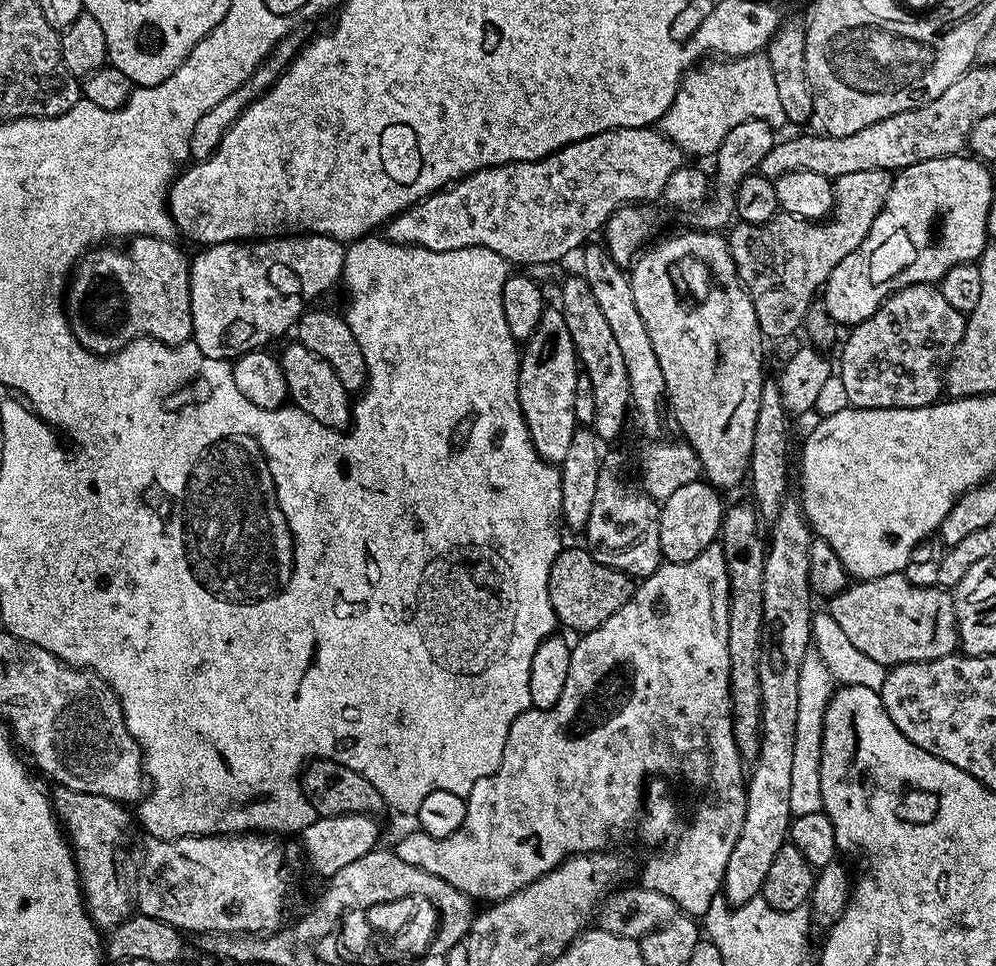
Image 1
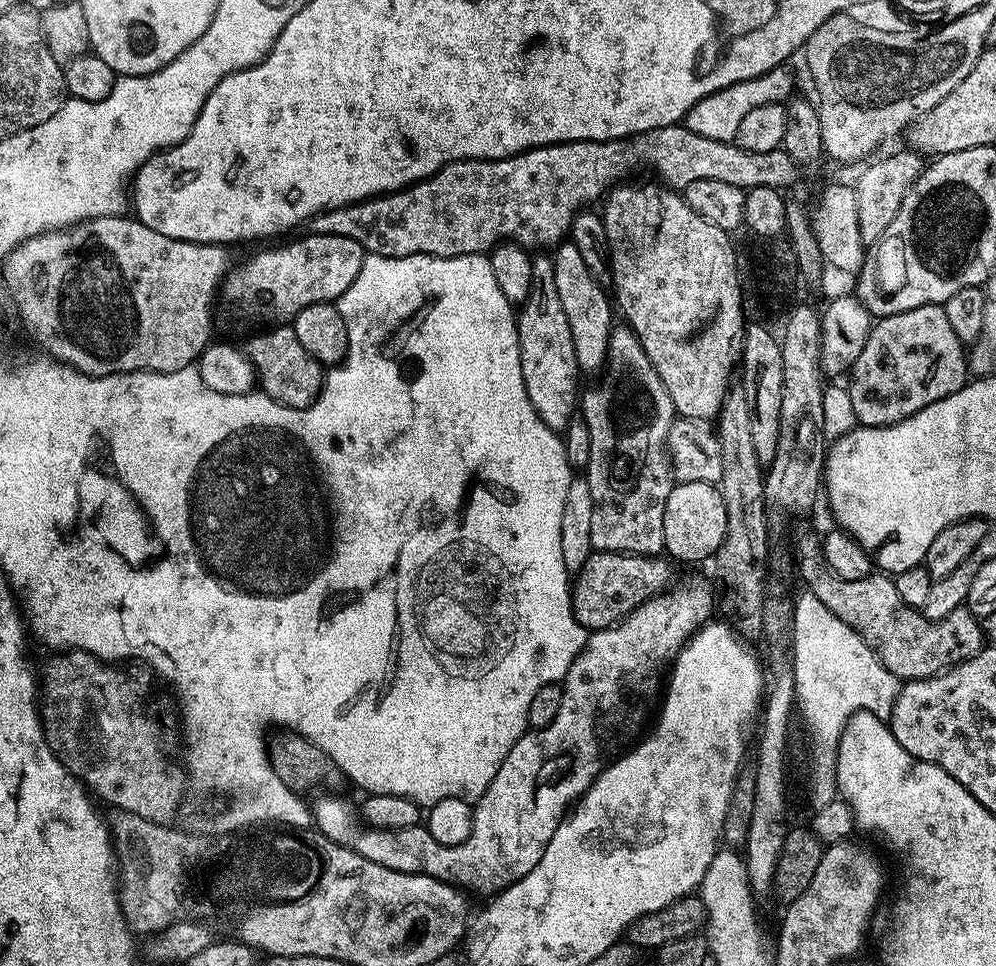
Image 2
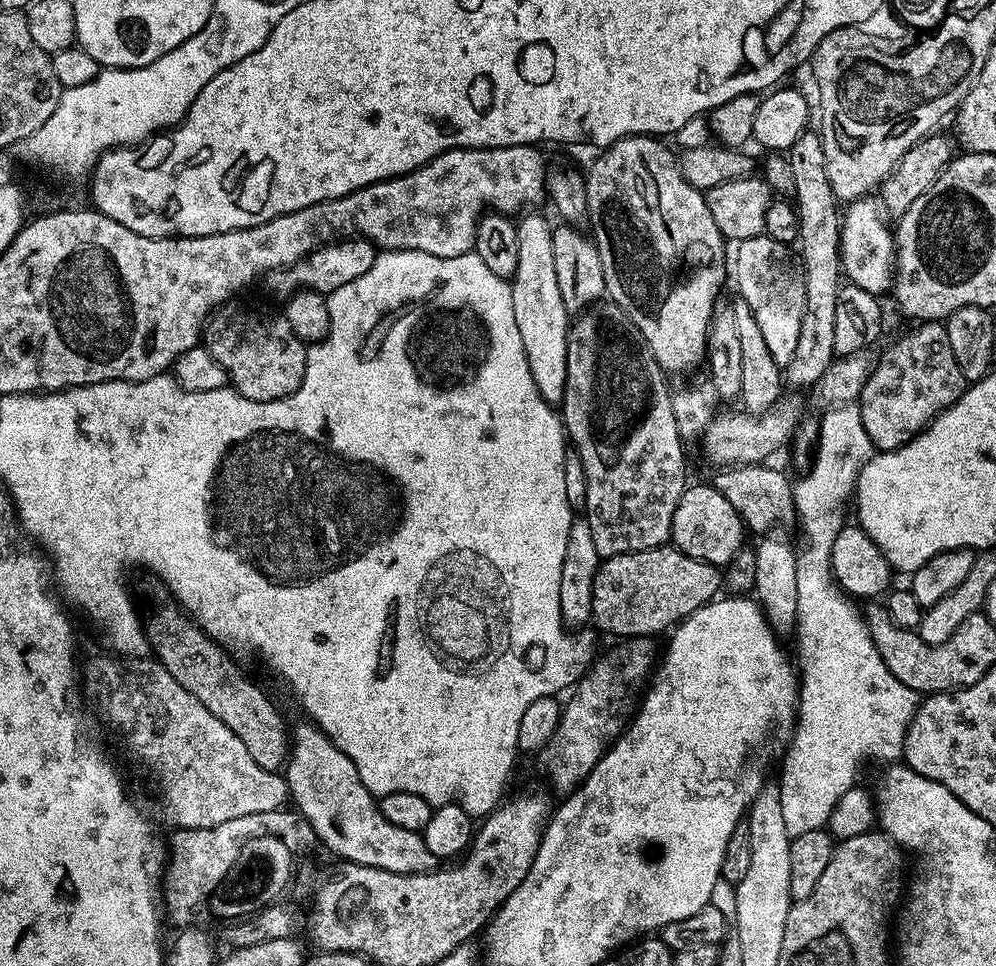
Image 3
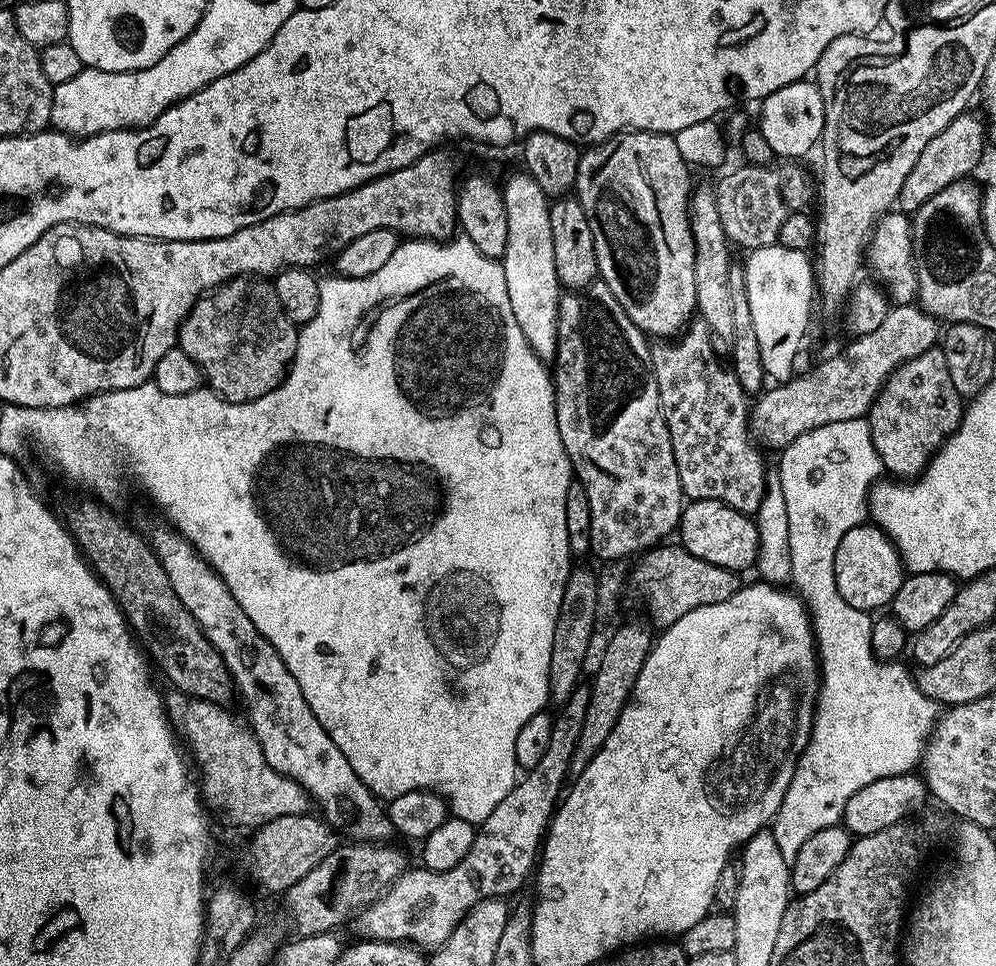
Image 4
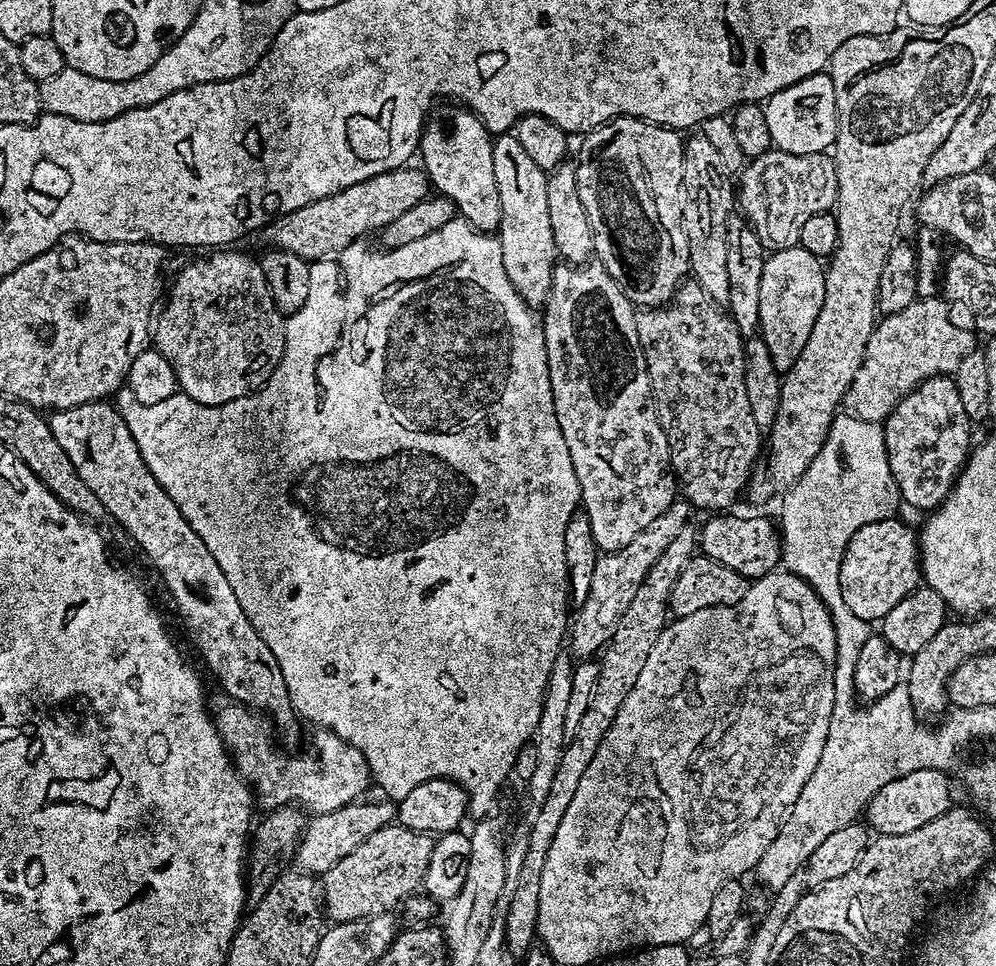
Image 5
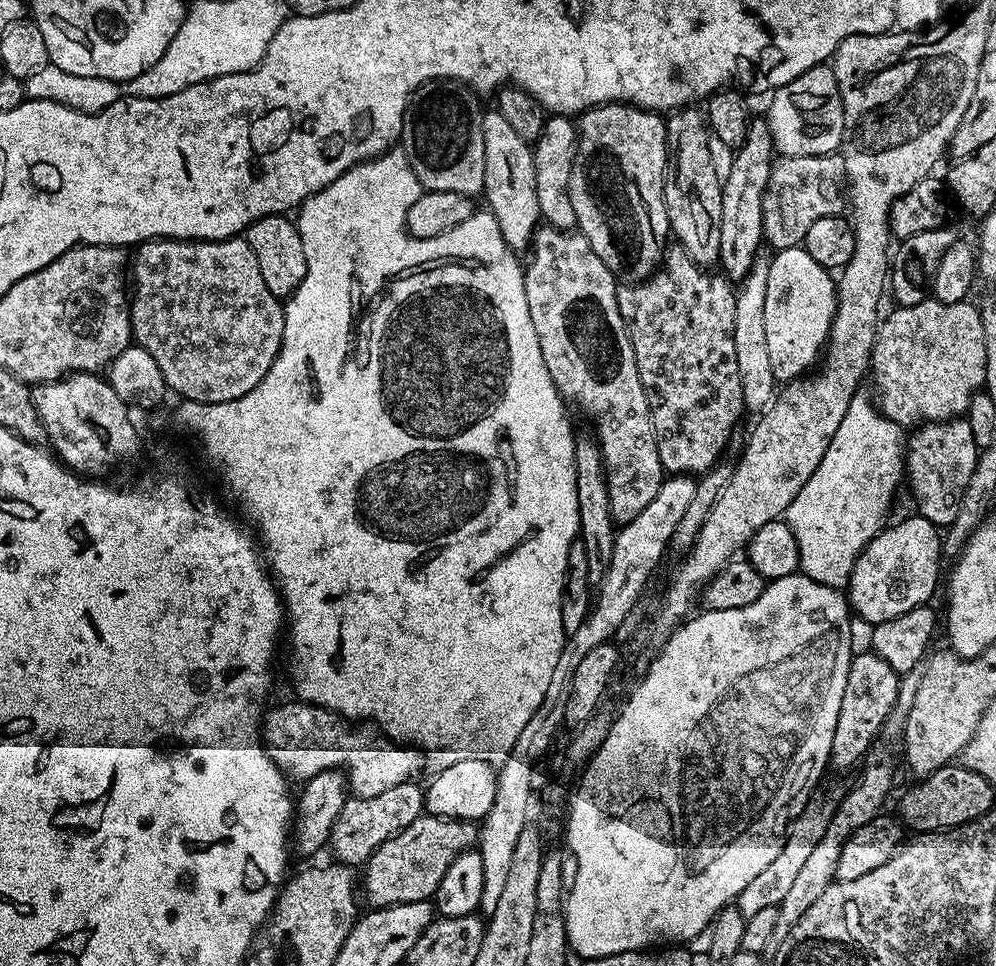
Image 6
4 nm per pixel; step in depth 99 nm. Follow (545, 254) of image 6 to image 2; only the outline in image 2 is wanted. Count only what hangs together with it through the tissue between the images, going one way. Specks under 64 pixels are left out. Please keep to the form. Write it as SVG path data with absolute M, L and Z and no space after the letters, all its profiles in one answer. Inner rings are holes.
M613 327L608 347L608 385L599 392L592 388L582 396L582 417L589 427L590 454L586 479L590 498L594 498L594 514L590 521L590 542L598 552L625 552L635 556L659 557L666 542L666 498L670 498L674 477L668 455L668 435L678 413L670 394L650 362L631 327Z

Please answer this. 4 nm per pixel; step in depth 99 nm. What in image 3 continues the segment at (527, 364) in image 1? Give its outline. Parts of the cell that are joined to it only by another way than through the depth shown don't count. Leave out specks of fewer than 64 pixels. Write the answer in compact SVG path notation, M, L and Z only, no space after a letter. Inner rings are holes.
M532 210L521 215L516 224L518 264L510 281L514 322L518 326L518 334L522 334L522 350L526 350L526 362L530 366L534 386L538 386L538 394L542 394L548 404L560 406L564 403L566 390L570 314L562 302L562 293L558 291L558 277L554 271L553 225L547 224L536 212L539 211Z

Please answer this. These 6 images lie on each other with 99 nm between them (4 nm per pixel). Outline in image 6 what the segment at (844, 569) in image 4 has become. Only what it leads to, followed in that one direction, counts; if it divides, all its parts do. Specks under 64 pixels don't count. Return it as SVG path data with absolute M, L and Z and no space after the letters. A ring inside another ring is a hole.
M911 514L905 520L900 520L897 522L893 528L885 527L879 534L871 540L871 542L860 551L860 557L857 558L855 566L852 568L852 576L848 580L846 585L846 595L848 597L848 602L851 611L855 613L857 617L864 619L866 622L872 624L873 626L881 624L882 622L890 622L890 618L898 618L898 614L906 614L906 610L914 610L915 608L927 605L928 600L936 592L936 583L941 583L942 572L940 576L940 552L942 553L942 536L939 532L937 525L934 525L927 520L925 516L919 514Z

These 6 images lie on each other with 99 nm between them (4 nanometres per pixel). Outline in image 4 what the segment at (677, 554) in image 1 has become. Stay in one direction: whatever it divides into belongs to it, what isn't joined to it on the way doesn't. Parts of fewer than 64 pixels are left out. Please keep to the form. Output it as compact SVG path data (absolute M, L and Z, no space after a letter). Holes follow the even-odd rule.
M693 500L685 503L684 513L680 515L678 529L679 543L694 558L702 558L702 562L714 562L714 566L729 568L731 572L743 573L743 568L751 569L759 556L759 534L755 519L749 513L739 512L717 500Z

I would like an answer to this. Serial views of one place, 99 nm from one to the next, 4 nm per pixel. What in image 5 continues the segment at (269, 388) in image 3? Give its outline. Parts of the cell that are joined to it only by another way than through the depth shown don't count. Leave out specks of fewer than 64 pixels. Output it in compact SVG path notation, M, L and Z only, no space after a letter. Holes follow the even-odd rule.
M216 250L213 251L216 252L213 256L208 256L205 260L196 260L193 264L186 265L177 274L176 281L172 284L172 289L170 289L171 284L167 289L166 299L163 301L162 307L154 320L155 351L166 357L176 367L176 379L183 395L190 397L192 400L197 400L199 404L225 404L263 388L264 383L272 377L273 370L280 364L280 359L284 356L284 343L286 342L284 325L286 317L274 306L274 298L268 289L264 271L260 269L259 263L255 259L251 260L250 257L243 256L240 252L232 251L236 250Z

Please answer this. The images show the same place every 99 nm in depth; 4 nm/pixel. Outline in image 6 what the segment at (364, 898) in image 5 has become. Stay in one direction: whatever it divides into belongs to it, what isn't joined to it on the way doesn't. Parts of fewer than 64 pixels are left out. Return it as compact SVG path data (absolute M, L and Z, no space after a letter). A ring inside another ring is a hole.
M421 814L406 826L394 838L382 842L378 850L374 850L372 857L362 866L362 896L369 900L372 908L385 908L402 902L418 902L419 900L431 901L435 897L438 886L442 882L442 874L450 870L450 862L458 858L458 854L475 849L478 844L478 828L470 820L447 820Z

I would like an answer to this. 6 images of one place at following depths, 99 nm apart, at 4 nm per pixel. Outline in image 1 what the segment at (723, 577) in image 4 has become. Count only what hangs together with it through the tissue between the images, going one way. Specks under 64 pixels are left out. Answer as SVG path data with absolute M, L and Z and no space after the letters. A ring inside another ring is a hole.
M565 547L550 570L548 593L550 606L554 606L556 619L561 625L583 634L602 626L610 614L618 614L626 602L630 602L634 591L633 577L622 574L610 566L602 566L589 554L587 547Z

